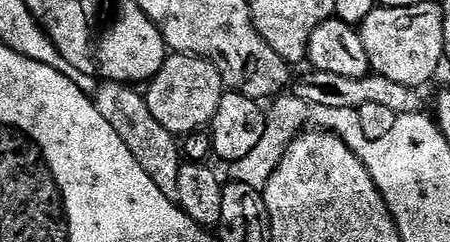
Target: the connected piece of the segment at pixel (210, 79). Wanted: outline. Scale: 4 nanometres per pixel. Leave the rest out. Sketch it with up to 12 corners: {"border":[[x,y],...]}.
{"border":[[173,52],[143,93],[167,132],[212,122],[223,93],[206,58]]}

